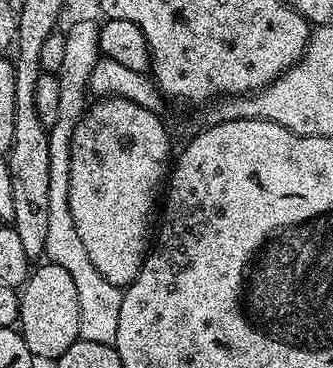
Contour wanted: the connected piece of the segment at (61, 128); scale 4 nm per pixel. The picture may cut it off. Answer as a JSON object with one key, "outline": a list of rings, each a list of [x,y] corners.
{"outline":[[[97,20],[78,21],[73,28],[66,31],[64,35],[66,50],[63,55],[62,69],[58,73],[60,88],[58,89],[58,121],[50,129],[50,201],[46,205],[46,249],[43,258],[54,265],[62,265],[66,273],[74,280],[75,287],[78,288],[78,329],[80,338],[86,341],[98,341],[99,343],[115,344],[118,333],[118,313],[122,310],[123,290],[118,285],[106,281],[98,269],[87,255],[82,241],[78,238],[78,229],[74,229],[74,217],[70,217],[70,177],[72,176],[72,138],[74,129],[79,125],[80,118],[83,117],[86,108],[90,103],[90,92],[88,82],[90,73],[94,73],[94,65],[101,59],[100,53],[100,23]]]}

